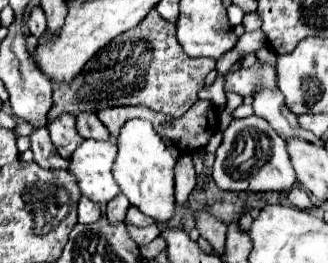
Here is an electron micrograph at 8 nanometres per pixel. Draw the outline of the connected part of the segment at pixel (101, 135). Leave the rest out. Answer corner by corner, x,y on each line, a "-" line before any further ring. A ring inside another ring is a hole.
82,112
76,116
76,130
82,138
94,138
94,140
108,140
110,132
108,128
98,120
94,112

